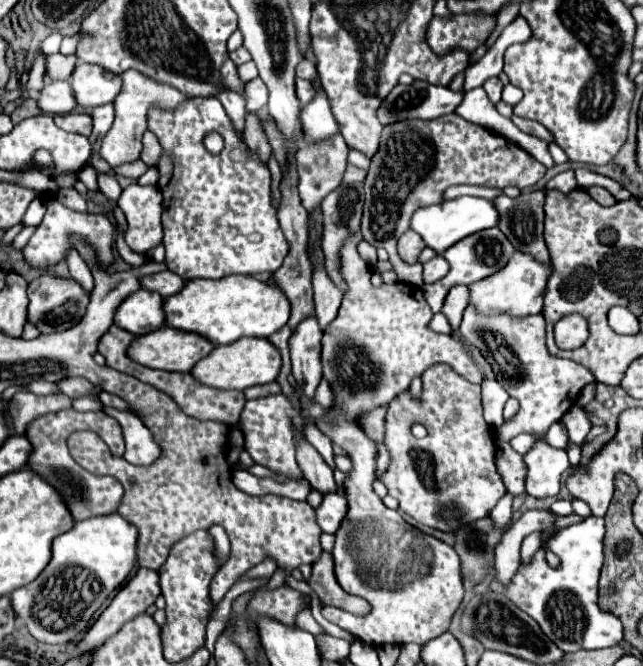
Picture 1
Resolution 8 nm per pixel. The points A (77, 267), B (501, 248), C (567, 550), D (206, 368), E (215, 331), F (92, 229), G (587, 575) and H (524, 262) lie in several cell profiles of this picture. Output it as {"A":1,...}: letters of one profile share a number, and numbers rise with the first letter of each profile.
{"A":1,"B":2,"C":3,"D":4,"E":5,"F":6,"G":3,"H":7}

